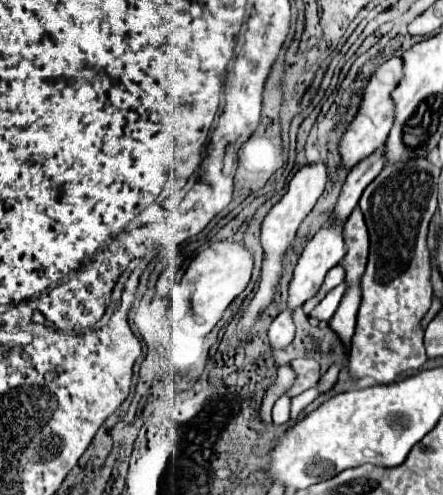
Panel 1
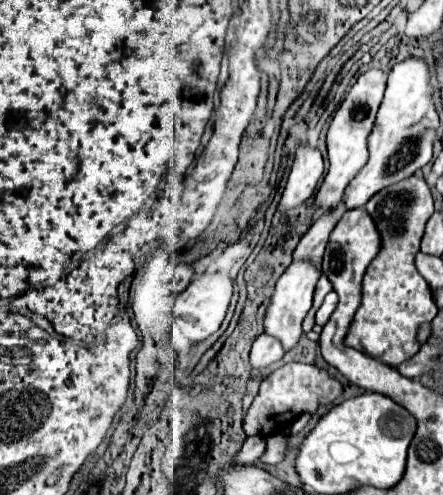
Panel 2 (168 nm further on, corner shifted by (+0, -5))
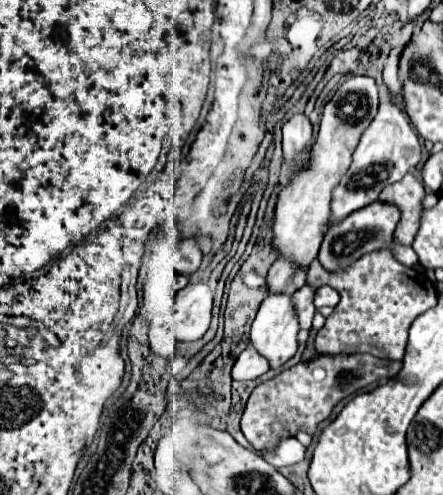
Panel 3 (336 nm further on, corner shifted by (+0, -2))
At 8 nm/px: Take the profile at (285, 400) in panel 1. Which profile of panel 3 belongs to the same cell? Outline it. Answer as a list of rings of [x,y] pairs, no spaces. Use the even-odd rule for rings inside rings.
[[[294,437],[277,443],[273,451],[261,451],[261,457],[267,459],[273,467],[289,467],[304,459],[306,448]]]

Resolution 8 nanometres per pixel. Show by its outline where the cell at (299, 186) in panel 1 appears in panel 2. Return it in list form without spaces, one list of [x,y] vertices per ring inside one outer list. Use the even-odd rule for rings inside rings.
[[[299,144],[295,148],[291,172],[281,198],[281,208],[289,210],[313,198],[321,178],[323,178],[321,152],[317,148],[309,148],[307,144]]]

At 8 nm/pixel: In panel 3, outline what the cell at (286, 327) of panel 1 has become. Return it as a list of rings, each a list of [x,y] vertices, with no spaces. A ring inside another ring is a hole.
[[[249,345],[233,365],[233,379],[235,381],[257,379],[267,371],[269,371],[269,361],[265,361],[265,357],[261,357],[261,353],[257,353],[253,345]]]

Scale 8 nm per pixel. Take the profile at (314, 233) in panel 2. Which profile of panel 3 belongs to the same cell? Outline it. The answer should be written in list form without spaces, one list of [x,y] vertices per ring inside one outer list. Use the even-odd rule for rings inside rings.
[[[279,257],[267,275],[267,285],[271,293],[295,293],[307,283],[309,267],[301,269],[301,265],[293,265],[287,257]]]

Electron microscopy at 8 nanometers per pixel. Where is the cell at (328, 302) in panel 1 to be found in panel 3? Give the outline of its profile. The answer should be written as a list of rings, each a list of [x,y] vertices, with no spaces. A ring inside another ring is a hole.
[[[319,287],[317,293],[315,293],[315,307],[321,309],[325,305],[329,307],[335,307],[339,303],[339,293],[333,289],[333,287]]]

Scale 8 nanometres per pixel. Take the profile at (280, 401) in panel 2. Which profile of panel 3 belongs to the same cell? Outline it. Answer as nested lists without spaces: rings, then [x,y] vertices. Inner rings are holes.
[[[319,355],[311,361],[297,363],[291,369],[285,369],[285,371],[277,373],[275,377],[259,383],[253,389],[253,393],[251,393],[251,397],[245,405],[243,419],[241,419],[241,431],[243,431],[245,439],[251,443],[253,449],[271,449],[279,439],[293,437],[299,427],[305,427],[307,433],[313,435],[317,425],[329,417],[331,409],[343,397],[347,397],[347,395],[367,387],[367,385],[375,383],[379,377],[391,377],[391,375],[393,375],[391,363],[381,363],[379,359],[375,359],[375,365],[373,365],[367,355]]]

